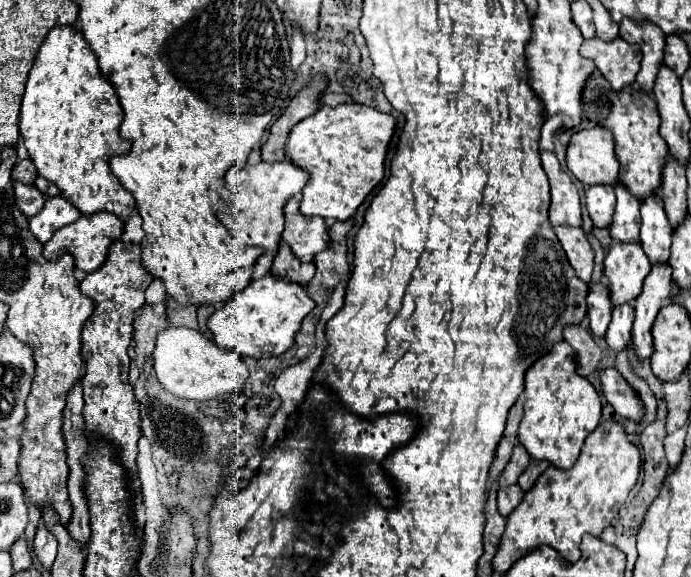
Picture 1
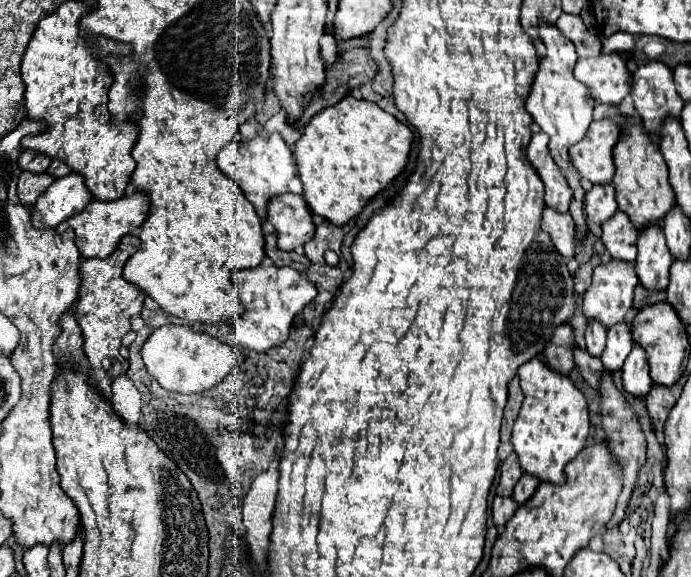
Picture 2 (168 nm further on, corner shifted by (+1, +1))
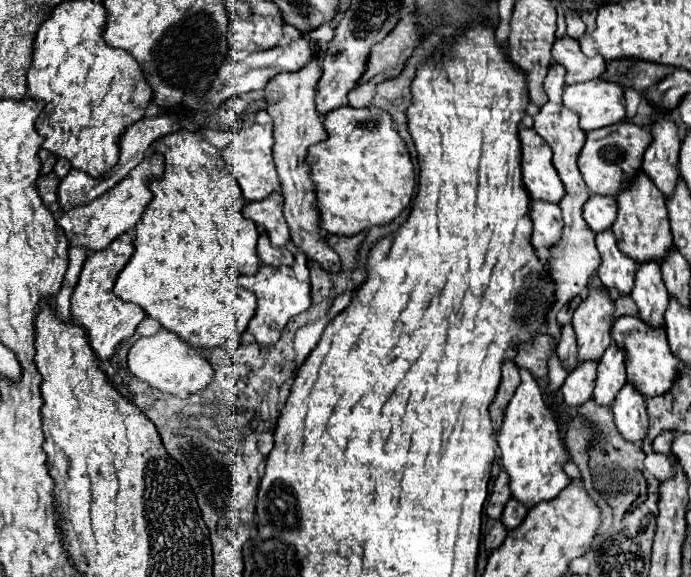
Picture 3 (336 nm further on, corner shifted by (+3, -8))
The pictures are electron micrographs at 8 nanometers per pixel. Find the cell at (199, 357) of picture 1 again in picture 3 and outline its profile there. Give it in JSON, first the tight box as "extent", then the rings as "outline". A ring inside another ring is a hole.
{"extent":[128,328,214,398],"outline":[[[162,328],[156,336],[150,338],[138,338],[132,348],[128,350],[128,368],[130,372],[148,382],[152,388],[158,388],[162,392],[186,398],[202,388],[212,380],[214,370],[194,348],[190,348],[186,342],[182,342],[174,332],[168,332]]]}

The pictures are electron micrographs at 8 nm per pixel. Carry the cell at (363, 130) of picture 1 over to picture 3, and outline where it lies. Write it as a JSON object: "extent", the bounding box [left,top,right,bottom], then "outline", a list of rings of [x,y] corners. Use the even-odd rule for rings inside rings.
{"extent":[308,106,416,236],"outline":[[[342,106],[334,112],[328,112],[324,124],[328,138],[324,142],[314,144],[308,152],[308,164],[312,166],[312,180],[316,186],[318,210],[322,214],[322,230],[336,236],[354,236],[358,232],[370,230],[372,226],[392,222],[408,206],[416,182],[410,154],[394,126],[392,116],[378,106],[368,106],[362,110]]]}

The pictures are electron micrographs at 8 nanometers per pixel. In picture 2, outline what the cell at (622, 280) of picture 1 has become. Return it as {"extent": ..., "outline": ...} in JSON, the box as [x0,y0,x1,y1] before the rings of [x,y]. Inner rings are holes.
{"extent":[582,259,638,327],"outline":[[[610,259],[608,263],[598,265],[594,269],[592,285],[584,293],[584,305],[582,305],[584,307],[584,315],[588,319],[598,319],[604,327],[612,327],[614,323],[624,321],[626,311],[632,307],[632,299],[634,299],[636,285],[638,285],[638,275],[636,275],[634,263]]]}

